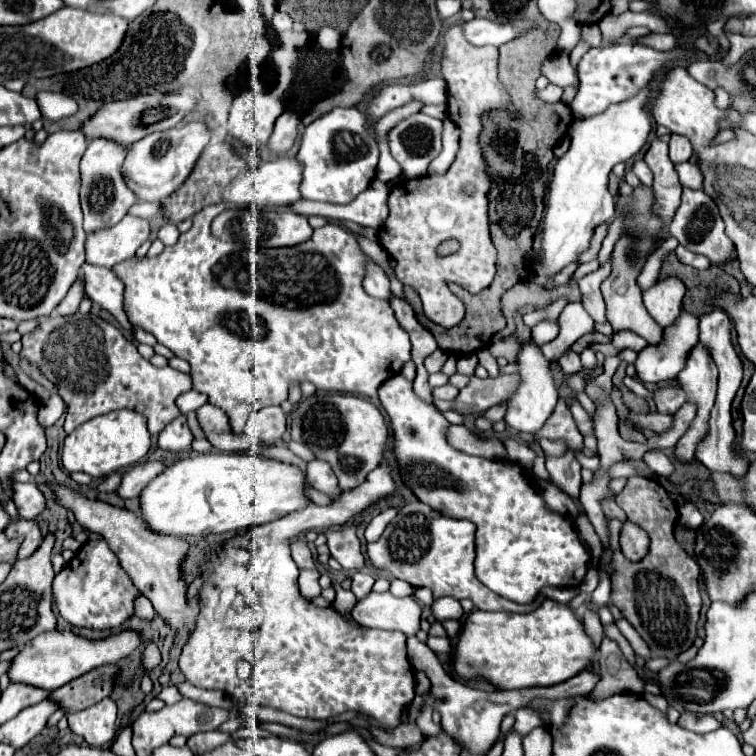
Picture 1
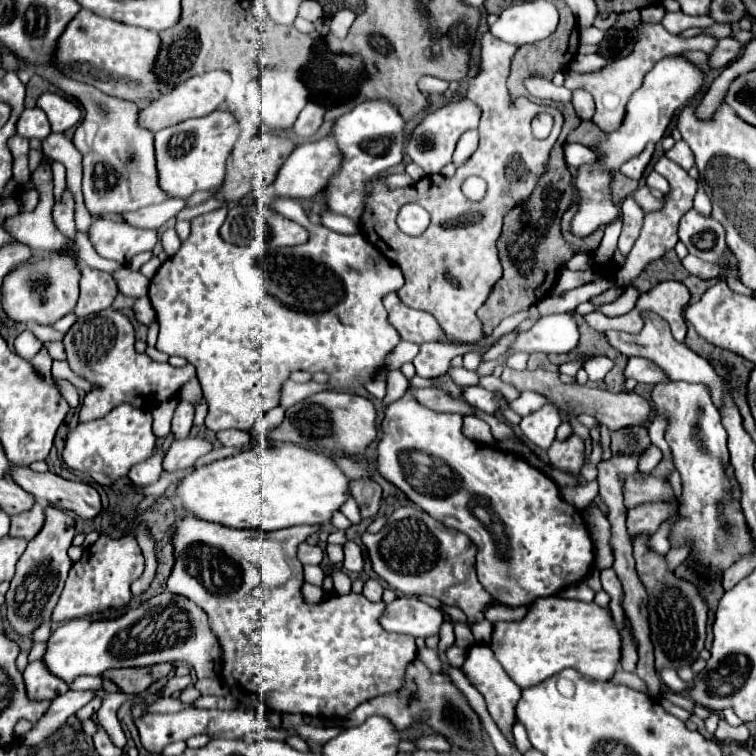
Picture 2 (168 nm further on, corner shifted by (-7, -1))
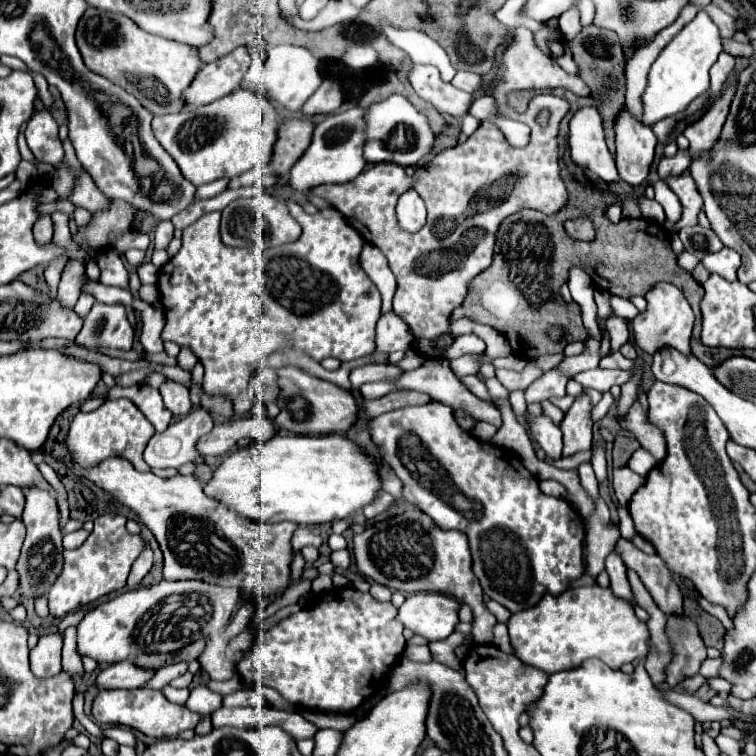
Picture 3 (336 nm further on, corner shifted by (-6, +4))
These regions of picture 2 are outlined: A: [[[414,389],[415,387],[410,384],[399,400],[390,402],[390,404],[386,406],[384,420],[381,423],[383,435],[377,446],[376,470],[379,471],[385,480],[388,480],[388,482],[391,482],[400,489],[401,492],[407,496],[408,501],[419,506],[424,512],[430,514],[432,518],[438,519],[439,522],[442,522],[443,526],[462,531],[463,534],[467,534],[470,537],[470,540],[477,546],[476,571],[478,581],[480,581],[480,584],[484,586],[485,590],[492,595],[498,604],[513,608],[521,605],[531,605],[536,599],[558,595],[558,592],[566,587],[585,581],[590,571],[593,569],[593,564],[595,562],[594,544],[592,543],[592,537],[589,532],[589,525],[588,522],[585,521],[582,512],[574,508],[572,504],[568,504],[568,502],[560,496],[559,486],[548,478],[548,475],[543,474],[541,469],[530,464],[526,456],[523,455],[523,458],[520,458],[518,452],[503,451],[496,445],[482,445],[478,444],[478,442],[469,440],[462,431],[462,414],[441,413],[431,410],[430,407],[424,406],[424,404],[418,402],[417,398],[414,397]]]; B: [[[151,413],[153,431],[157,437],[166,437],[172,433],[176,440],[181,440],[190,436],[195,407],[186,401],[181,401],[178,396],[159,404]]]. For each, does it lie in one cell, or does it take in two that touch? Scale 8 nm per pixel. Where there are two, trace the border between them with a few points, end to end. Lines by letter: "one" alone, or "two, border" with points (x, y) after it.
A: one
B: two, border (181, 401), (173, 412), (170, 422), (171, 432)

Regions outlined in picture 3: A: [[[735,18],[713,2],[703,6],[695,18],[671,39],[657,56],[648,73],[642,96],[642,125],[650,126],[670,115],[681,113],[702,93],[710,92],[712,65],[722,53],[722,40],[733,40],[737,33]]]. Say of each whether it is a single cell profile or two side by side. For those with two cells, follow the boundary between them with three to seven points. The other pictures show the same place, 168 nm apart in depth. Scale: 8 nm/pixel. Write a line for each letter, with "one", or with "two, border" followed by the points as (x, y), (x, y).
A: two, border (701, 9), (716, 24), (722, 39)

